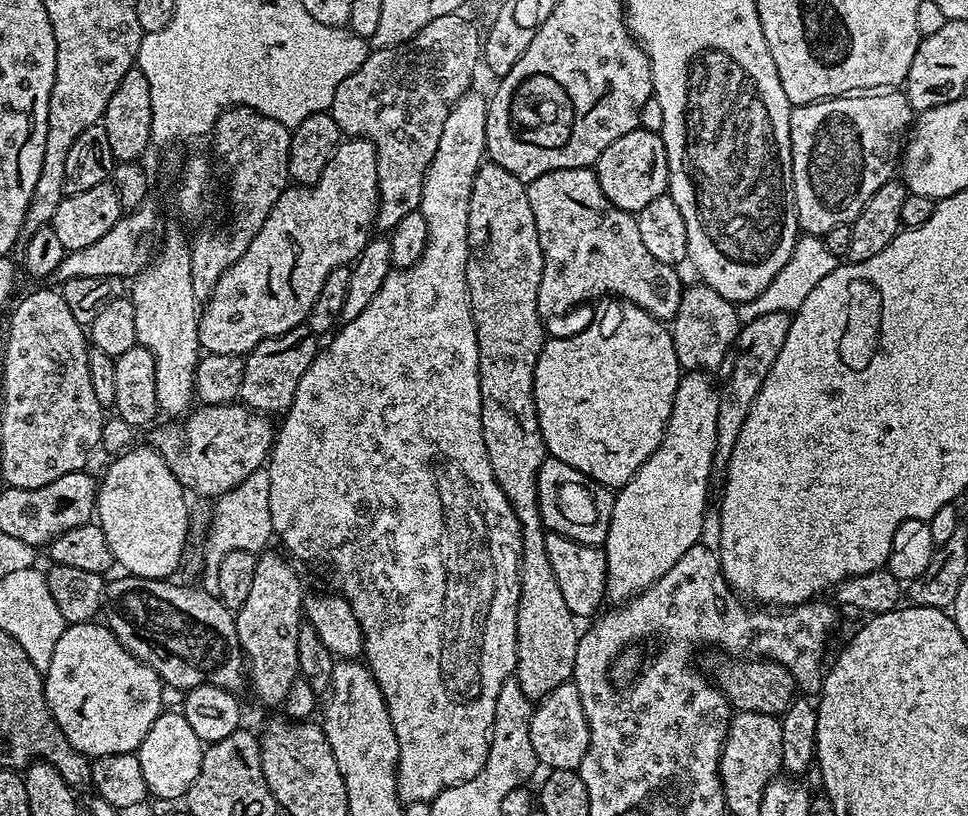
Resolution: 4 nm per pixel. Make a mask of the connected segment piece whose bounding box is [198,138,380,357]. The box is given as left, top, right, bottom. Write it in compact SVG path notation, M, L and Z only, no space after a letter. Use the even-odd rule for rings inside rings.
M345 139L336 147L330 162L326 162L326 170L322 170L322 178L317 184L284 189L278 202L274 202L266 222L262 222L262 226L252 233L246 254L242 254L242 258L238 258L238 262L234 262L234 266L218 278L218 286L214 286L198 316L201 349L214 355L243 357L266 338L305 323L318 293L322 291L322 282L326 282L326 274L335 268L351 265L367 246L379 204L380 179L375 146L369 140Z

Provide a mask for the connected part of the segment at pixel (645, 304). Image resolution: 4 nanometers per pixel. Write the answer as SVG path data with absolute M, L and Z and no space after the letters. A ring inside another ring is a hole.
M591 167L563 168L562 170L547 172L539 176L538 179L531 181L527 185L527 190L530 198L530 210L534 210L534 226L538 226L538 242L542 246L542 258L544 259L542 282L538 286L538 310L541 317L560 316L563 312L570 311L575 304L580 304L583 300L596 300L599 296L629 300L634 306L646 310L646 314L650 314L655 320L661 322L671 322L676 317L678 314L678 302L682 300L682 283L680 284L680 276L676 273L679 271L673 265L666 262L658 262L658 258L654 258L654 254L650 254L650 250L646 250L646 246L642 242L642 233L638 231L638 222L635 215L622 210L618 206L614 206L610 202L610 198L606 198L606 194L602 194L602 186L598 186L598 178Z

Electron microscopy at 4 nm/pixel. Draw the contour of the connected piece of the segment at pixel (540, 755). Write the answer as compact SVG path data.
M568 681L555 687L539 701L529 720L530 740L537 761L547 769L579 769L589 749L589 724L582 708L581 695L575 683Z

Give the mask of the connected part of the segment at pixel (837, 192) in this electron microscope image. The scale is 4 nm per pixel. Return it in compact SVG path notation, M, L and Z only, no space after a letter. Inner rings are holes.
M900 90L833 96L831 100L816 100L813 104L793 107L790 114L792 193L799 231L823 238L834 226L851 225L858 214L862 214L862 206L870 202L870 194L897 175L898 161L913 121L913 106Z

